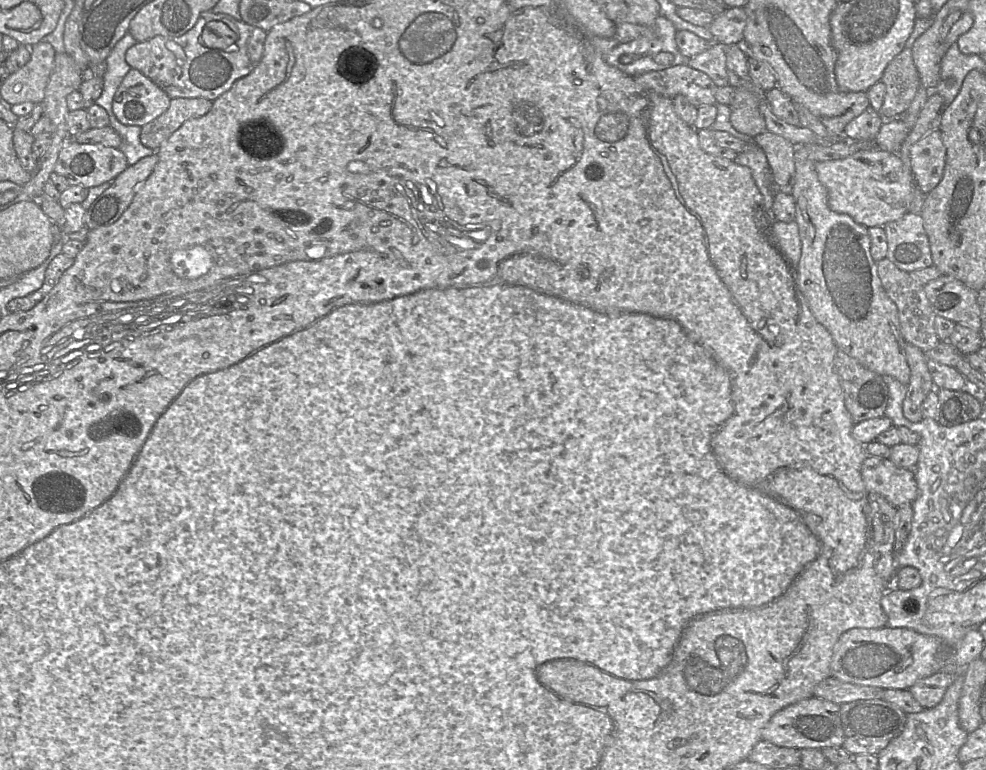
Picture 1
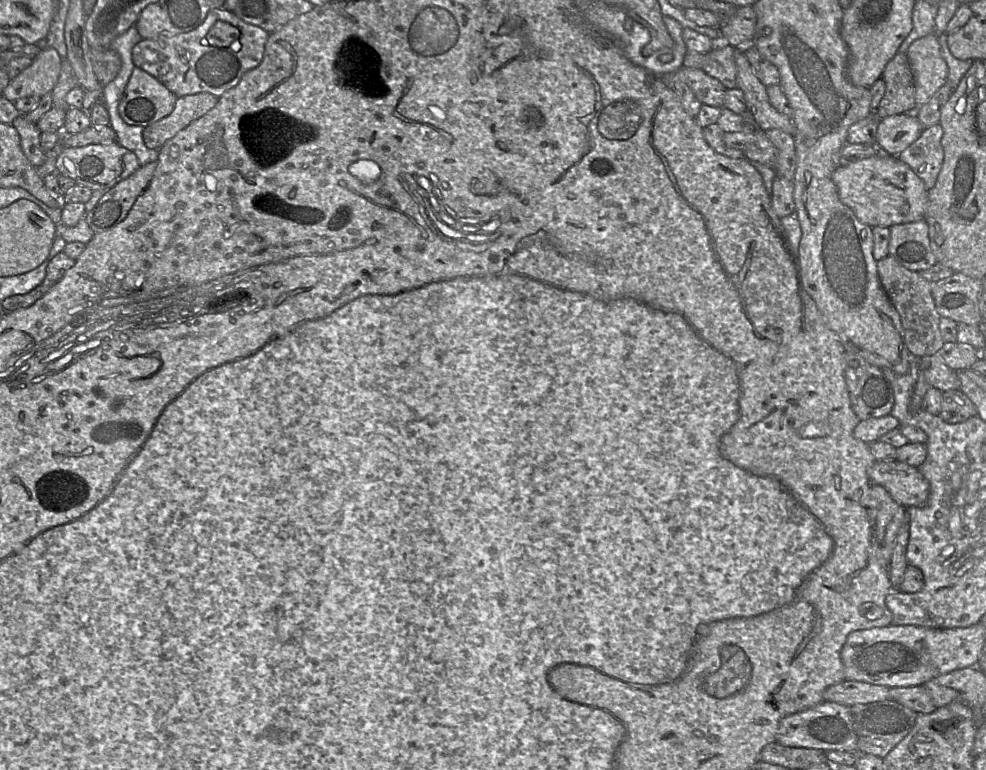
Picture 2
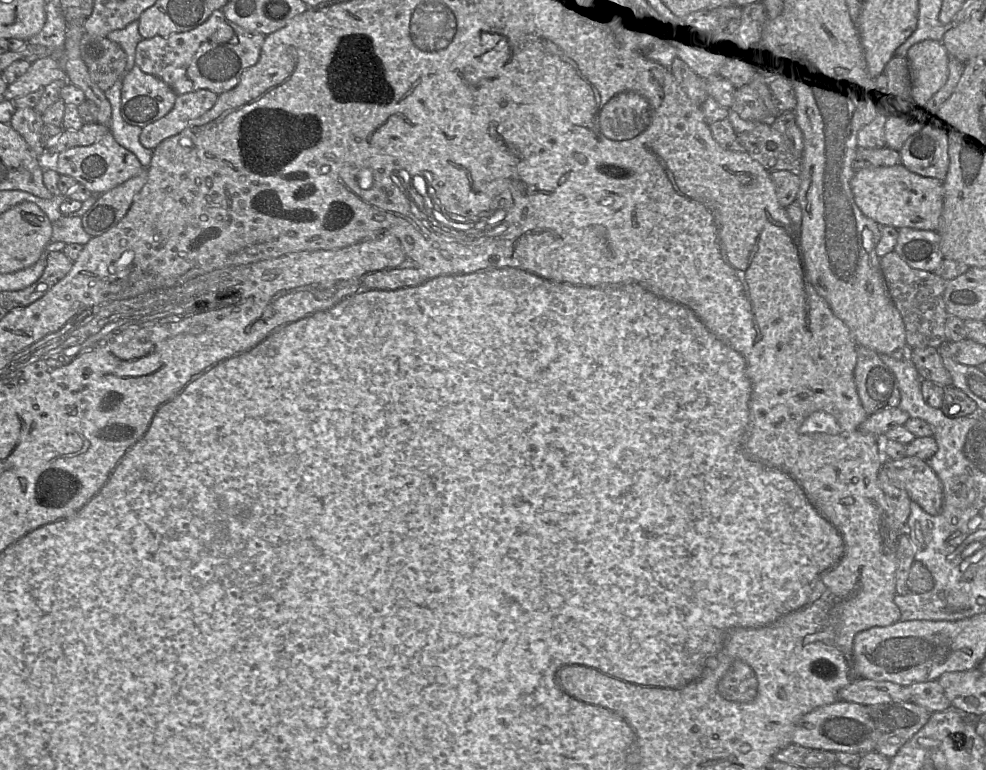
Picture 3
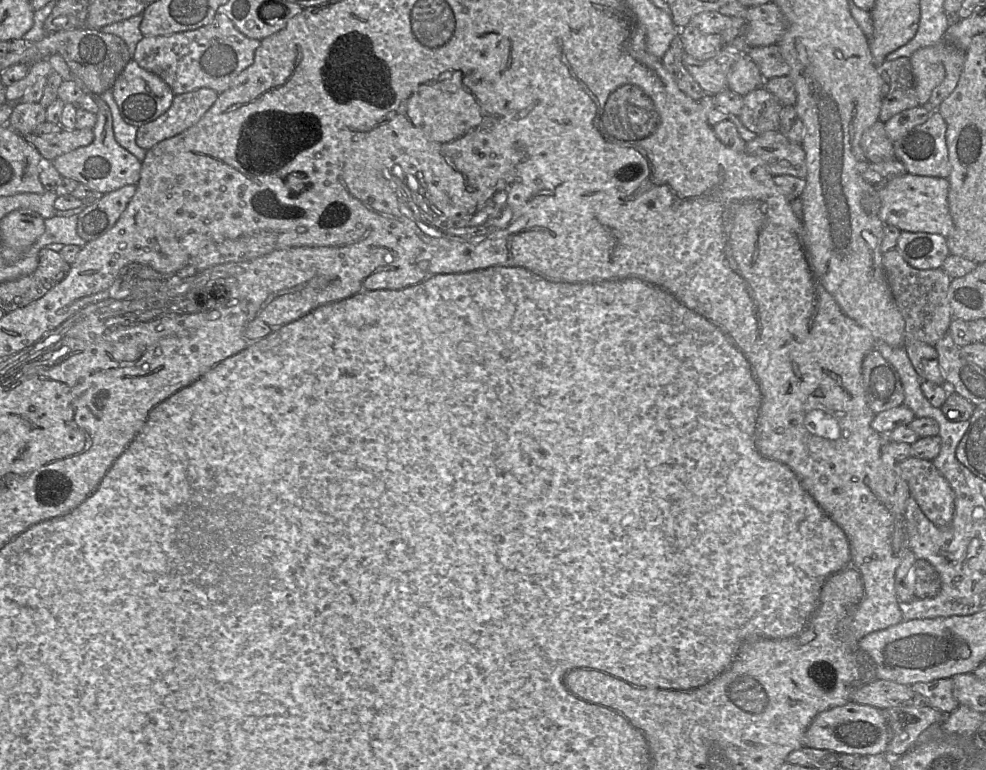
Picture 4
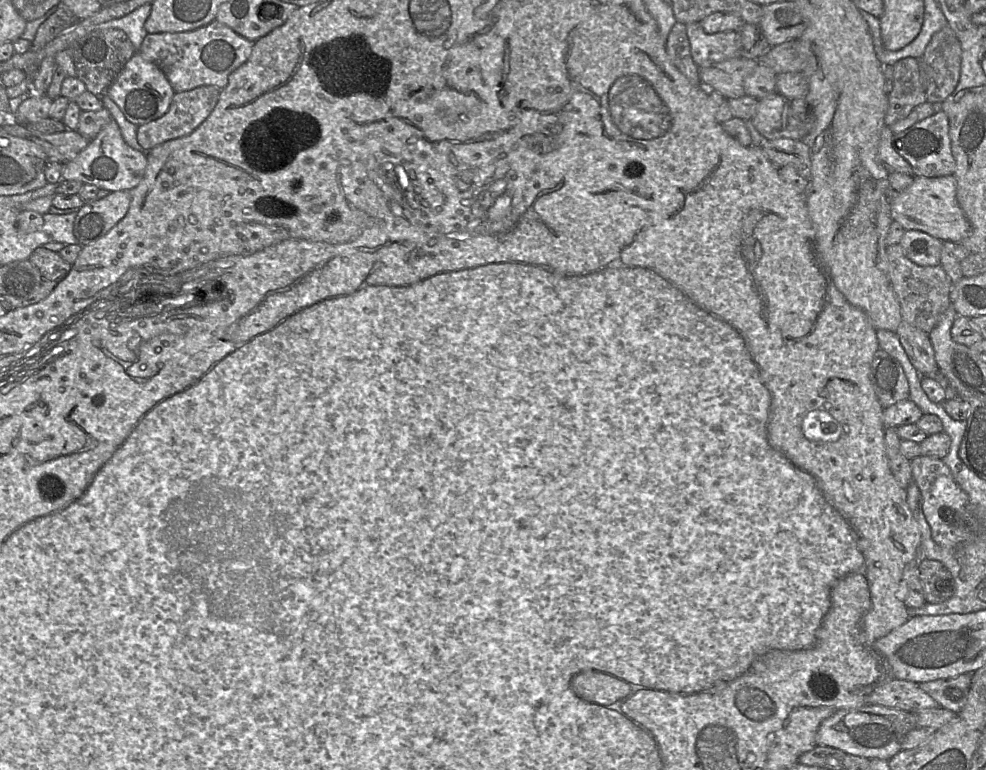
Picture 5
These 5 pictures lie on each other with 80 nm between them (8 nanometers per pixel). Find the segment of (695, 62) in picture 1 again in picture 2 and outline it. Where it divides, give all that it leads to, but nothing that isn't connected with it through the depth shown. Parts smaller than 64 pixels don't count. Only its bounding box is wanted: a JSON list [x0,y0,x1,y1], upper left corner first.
[702,43,737,89]

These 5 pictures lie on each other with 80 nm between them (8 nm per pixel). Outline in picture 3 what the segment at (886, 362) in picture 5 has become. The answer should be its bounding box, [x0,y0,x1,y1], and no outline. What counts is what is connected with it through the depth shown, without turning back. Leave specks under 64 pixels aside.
[854,347,901,416]

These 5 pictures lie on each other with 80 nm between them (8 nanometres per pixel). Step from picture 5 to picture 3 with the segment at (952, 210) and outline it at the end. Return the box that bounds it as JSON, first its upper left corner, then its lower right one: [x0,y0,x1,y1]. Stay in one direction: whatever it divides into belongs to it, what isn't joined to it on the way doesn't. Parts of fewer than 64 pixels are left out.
[850,164,943,231]

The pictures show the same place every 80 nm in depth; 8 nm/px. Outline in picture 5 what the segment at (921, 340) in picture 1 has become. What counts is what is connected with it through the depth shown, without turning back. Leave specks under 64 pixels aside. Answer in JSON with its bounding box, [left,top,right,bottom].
[886,244,952,334]

